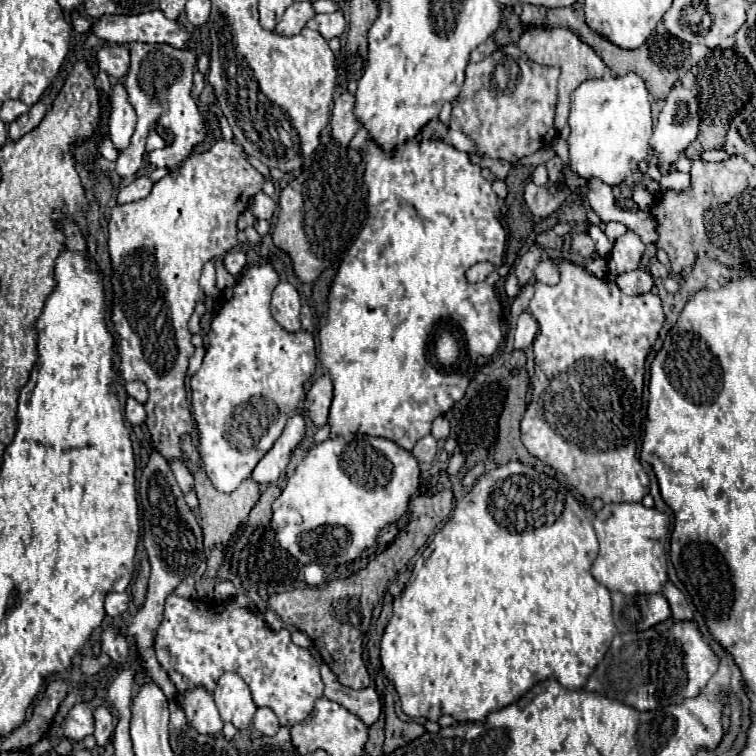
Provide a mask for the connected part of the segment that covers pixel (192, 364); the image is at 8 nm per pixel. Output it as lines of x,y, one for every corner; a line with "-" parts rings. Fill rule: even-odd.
202,346
195,349
193,357
189,359
187,376
192,376
196,373
202,365
203,357
205,356
206,349

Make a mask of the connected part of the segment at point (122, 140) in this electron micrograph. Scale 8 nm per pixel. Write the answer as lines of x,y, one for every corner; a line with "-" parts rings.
119,81
113,85
111,93
111,115
109,115
109,137
113,145
123,151
129,145
129,139
135,129
135,111
129,103
125,85

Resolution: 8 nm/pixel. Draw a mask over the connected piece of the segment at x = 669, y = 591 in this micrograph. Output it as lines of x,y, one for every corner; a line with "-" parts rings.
667,581
667,585
663,587
663,595
665,595
667,601
669,601
673,619
677,619
677,621
679,621
679,619
693,619
693,608
688,599
683,594
683,591
677,589
671,581

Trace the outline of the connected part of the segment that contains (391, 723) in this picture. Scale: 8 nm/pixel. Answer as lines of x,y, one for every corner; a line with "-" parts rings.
391,697
385,699
383,707
385,707
385,747
383,747
385,753
391,753
397,747
401,747
425,733
425,729
419,723
415,723
415,721
405,723
395,715

